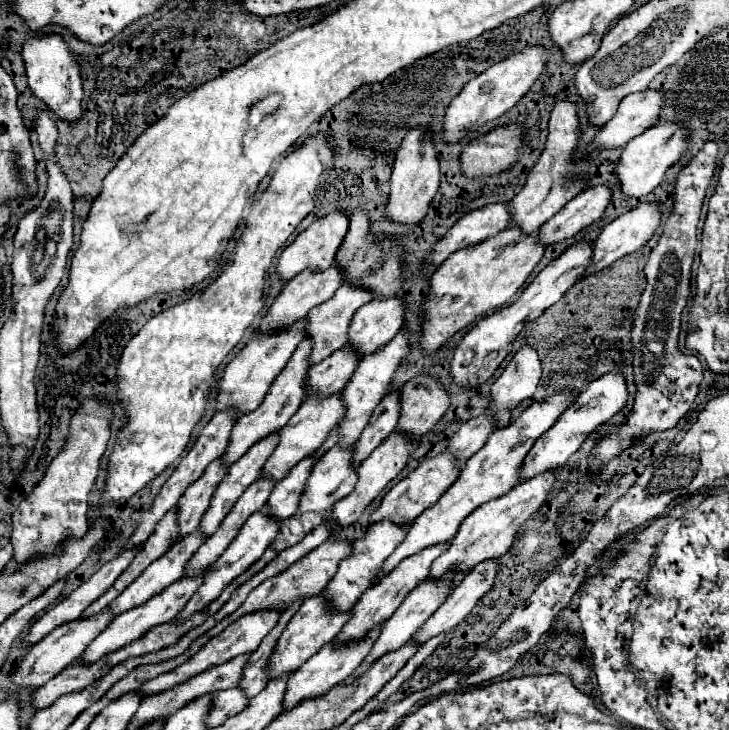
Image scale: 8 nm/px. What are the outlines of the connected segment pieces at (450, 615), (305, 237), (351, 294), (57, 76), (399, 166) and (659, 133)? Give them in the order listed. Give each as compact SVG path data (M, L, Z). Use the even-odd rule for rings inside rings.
M486 560L486 564L478 564L478 568L474 568L474 572L470 572L470 576L466 576L466 580L462 580L462 584L450 592L444 604L416 630L412 640L420 646L440 632L458 626L470 614L476 602L492 588L496 570L498 560Z
M332 212L326 218L314 220L312 226L306 228L302 234L298 234L296 240L280 254L278 264L276 264L276 274L280 276L280 280L288 282L302 270L322 272L322 270L330 268L334 264L334 256L336 256L346 232L348 232L348 218L342 212Z
M342 284L332 298L328 298L326 302L318 304L316 308L312 308L308 312L308 324L306 324L306 338L312 340L312 352L310 352L310 364L318 364L322 362L326 356L330 356L332 352L340 350L346 344L346 332L350 326L350 320L354 316L354 312L362 306L370 302L370 294L364 288L354 288L350 284Z
M52 34L52 36L36 36L28 38L22 58L26 62L26 74L28 74L28 86L32 94L46 104L50 112L54 112L60 120L74 124L82 118L82 80L80 80L80 70L76 56L68 50L68 44Z
M414 128L406 134L400 150L396 152L394 170L390 176L390 196L388 196L388 204L384 208L384 216L386 216L386 220L404 224L408 228L418 226L424 220L424 216L434 200L434 194L440 188L440 166L438 166L436 152L434 152L434 146L428 136L430 136L430 132L426 132L422 128Z
M666 122L666 124L652 126L638 138L630 140L624 146L616 166L616 178L620 182L620 190L624 192L624 196L638 198L638 200L648 196L662 182L664 172L670 166L674 166L680 160L680 156L686 152L686 138L688 138L688 132L684 128Z

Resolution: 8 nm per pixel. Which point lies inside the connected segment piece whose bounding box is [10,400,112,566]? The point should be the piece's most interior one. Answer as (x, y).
(56, 510)

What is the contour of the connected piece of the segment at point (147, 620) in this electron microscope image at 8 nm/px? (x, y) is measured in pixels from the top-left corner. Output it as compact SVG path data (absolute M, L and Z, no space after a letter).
M202 572L202 574L196 576L196 578L182 578L182 580L174 582L172 586L168 586L168 588L166 588L164 592L160 592L158 596L150 598L146 604L142 604L142 606L138 606L138 608L132 608L130 612L124 612L122 616L116 616L116 618L106 626L106 630L100 632L100 636L96 636L96 640L84 650L84 654L80 656L80 662L82 662L82 664L94 664L94 662L98 662L102 656L106 656L106 654L110 654L110 652L116 652L116 650L132 644L134 640L142 638L142 636L144 636L146 632L150 632L152 628L170 622L170 620L176 616L178 608L182 608L182 604L186 604L186 600L190 600L190 596L194 594L194 588L198 588L198 584L202 582L202 576L204 576L204 574L206 574L206 572Z

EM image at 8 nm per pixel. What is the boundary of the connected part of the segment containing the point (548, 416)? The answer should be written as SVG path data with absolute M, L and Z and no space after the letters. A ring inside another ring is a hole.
M560 392L558 396L552 396L548 402L540 402L540 404L536 402L530 408L526 408L508 428L494 430L490 434L490 440L470 460L466 460L466 464L460 470L458 480L442 494L442 498L410 524L406 538L402 540L402 544L398 544L398 548L382 564L378 578L392 572L404 558L414 556L428 546L452 540L456 536L458 526L462 524L462 520L468 514L472 514L478 506L482 506L494 498L500 498L502 494L512 490L518 484L518 472L522 468L524 456L530 452L534 442L558 420L562 410L566 410L574 402L574 398L576 396L570 392Z

